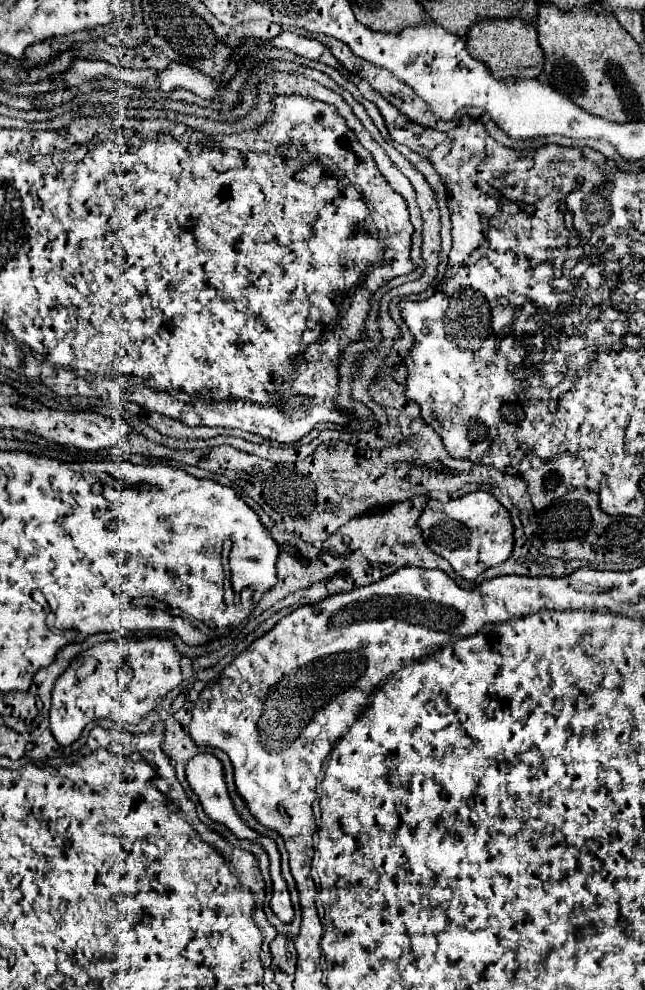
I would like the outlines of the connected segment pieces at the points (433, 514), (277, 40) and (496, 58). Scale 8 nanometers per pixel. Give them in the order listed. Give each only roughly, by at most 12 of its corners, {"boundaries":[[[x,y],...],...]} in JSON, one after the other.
{"boundaries":[[[489,492],[429,500],[417,528],[465,580],[505,562],[507,510]],[[281,32],[269,44],[297,56],[339,66],[321,42]],[[519,18],[481,20],[467,52],[497,78],[537,78],[537,28]]]}

